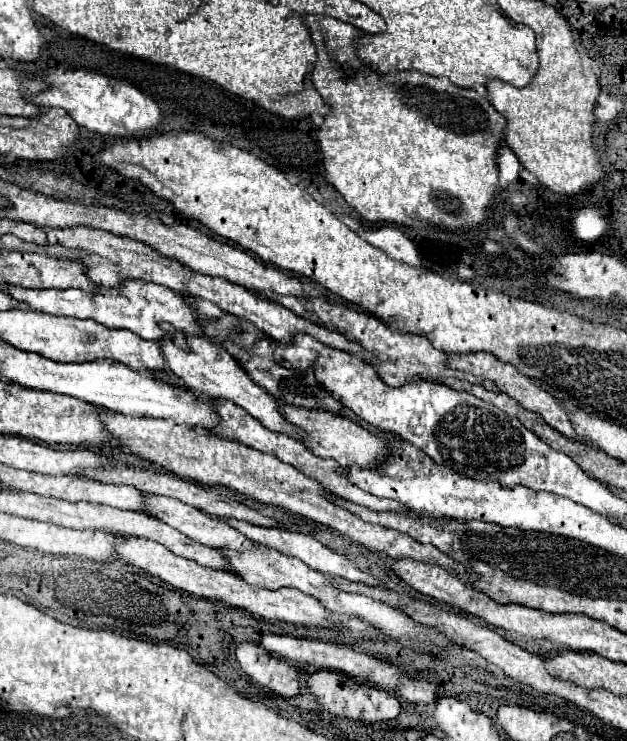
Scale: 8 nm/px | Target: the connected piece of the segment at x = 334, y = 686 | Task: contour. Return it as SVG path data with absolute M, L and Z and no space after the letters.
M320 670L320 672L314 672L312 676L308 676L306 688L312 692L312 696L318 700L318 704L334 716L342 716L342 718L372 724L372 722L392 720L400 712L400 702L394 696L386 694L384 690L358 684L358 682L346 678L344 674L336 674L336 672L330 672L330 670Z

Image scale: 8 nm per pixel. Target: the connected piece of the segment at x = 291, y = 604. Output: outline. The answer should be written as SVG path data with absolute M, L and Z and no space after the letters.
M128 536L126 542L118 548L120 558L124 558L126 562L148 570L150 574L160 576L164 582L172 584L174 588L180 588L184 592L190 592L198 598L210 598L210 600L220 600L232 608L240 608L250 612L256 618L266 618L266 620L280 620L280 622L288 622L288 624L300 624L300 626L320 625L323 621L329 620L328 611L323 605L312 596L298 592L294 588L280 588L280 590L266 590L266 588L256 588L246 584L240 576L234 576L230 572L224 570L210 570L204 566L198 566L194 560L188 558L180 558L174 552L166 550L162 544L152 542L152 540L144 540L144 538L132 538Z

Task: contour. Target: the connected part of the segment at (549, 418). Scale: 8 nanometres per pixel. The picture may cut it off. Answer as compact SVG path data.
M476 352L476 354L466 354L466 356L464 354L462 356L450 356L450 360L446 364L452 366L454 370L462 370L462 372L468 372L468 374L474 374L478 378L484 378L484 380L494 382L500 388L500 392L508 394L510 398L514 398L516 402L520 402L522 406L526 406L526 410L540 414L544 418L544 422L550 424L554 430L558 430L566 438L572 438L576 442L582 442L582 438L578 438L578 434L574 434L574 426L570 426L570 418L568 418L566 408L562 406L562 402L556 400L552 394L548 394L544 388L540 388L534 380L526 378L524 374L520 374L514 364L504 364L496 356L486 354L486 352Z

